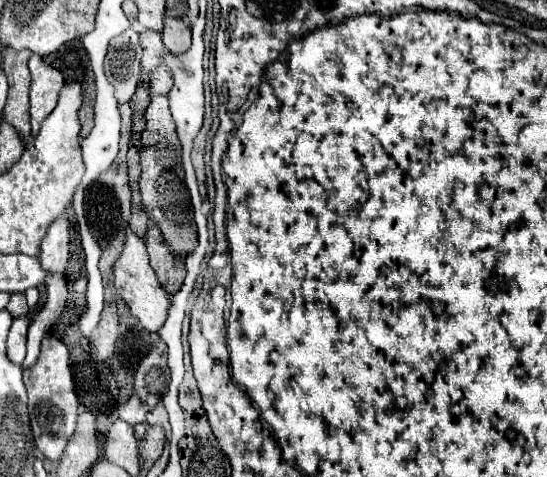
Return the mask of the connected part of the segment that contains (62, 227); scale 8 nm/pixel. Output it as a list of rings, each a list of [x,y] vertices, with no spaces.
[[[59,218],[51,224],[47,236],[43,238],[39,252],[41,268],[47,272],[59,272],[67,268],[69,262],[69,224],[65,218]]]

